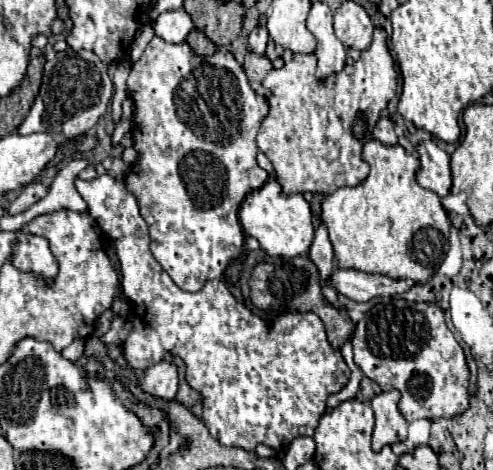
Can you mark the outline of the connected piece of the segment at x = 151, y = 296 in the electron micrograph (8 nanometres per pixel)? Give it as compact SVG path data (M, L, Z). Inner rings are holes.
M100 175L90 183L76 179L76 189L86 201L90 217L114 241L122 271L122 291L134 305L130 315L134 329L122 345L126 363L134 371L146 371L148 367L160 363L166 353L180 357L186 365L188 385L202 395L202 419L210 429L210 435L222 445L254 451L254 447L262 443L276 453L286 453L288 445L296 437L312 437L318 419L326 411L328 397L340 393L350 379L350 367L346 365L342 353L328 343L320 317L314 313L282 311L272 317L272 323L268 323L254 309L236 301L222 279L206 281L196 293L182 291L152 257L148 225L140 217L136 197L128 193L120 179L110 175Z

